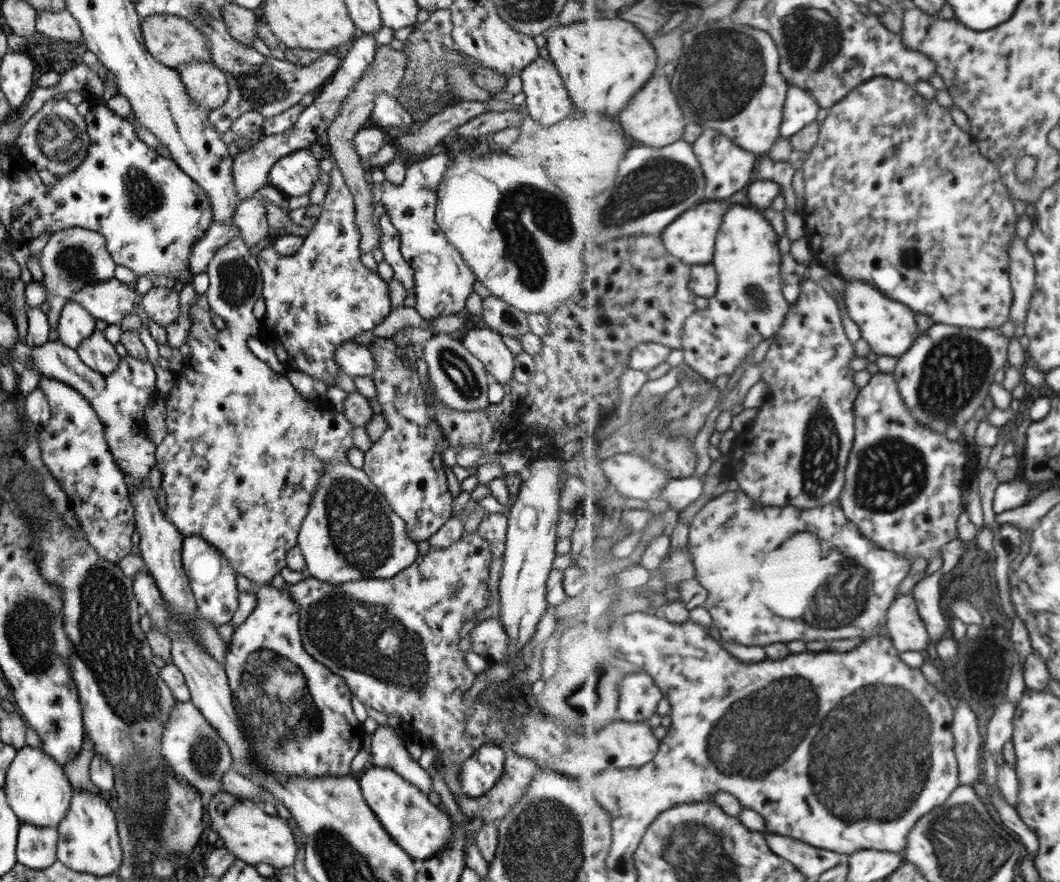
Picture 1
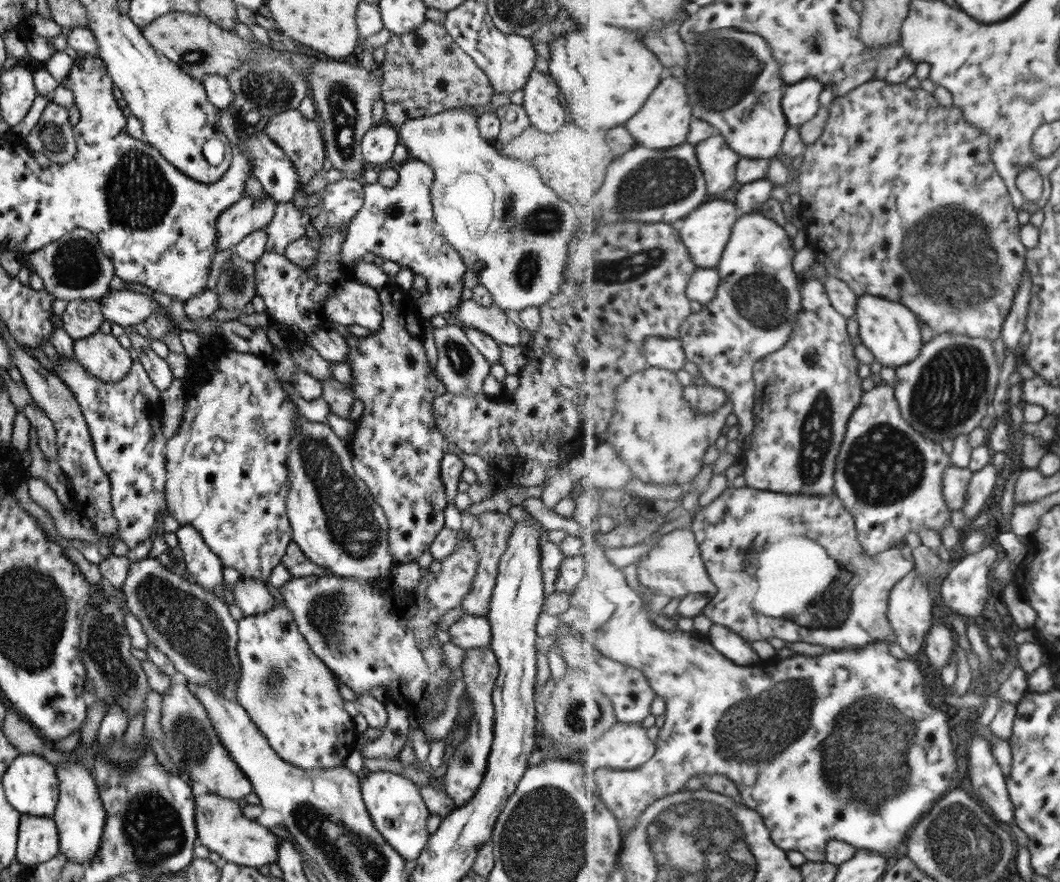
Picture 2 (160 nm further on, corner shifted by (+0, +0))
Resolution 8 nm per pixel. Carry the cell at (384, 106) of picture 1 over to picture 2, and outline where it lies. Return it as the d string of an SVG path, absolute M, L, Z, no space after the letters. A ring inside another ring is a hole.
M465 107L445 109L434 115L409 119L395 128L398 134L399 143L407 148L410 157L420 160L431 167L434 177L430 186L430 202L432 206L433 218L441 236L449 246L451 246L461 257L467 271L475 272L479 279L479 284L491 295L492 304L499 307L504 312L515 314L527 307L539 308L545 301L556 295L558 288L563 284L565 278L565 259L567 258L567 242L571 234L577 234L579 226L580 208L574 204L563 202L550 188L541 182L540 174L531 164L519 161L518 159L499 154L495 149L480 137L476 127L476 116L470 113Z

